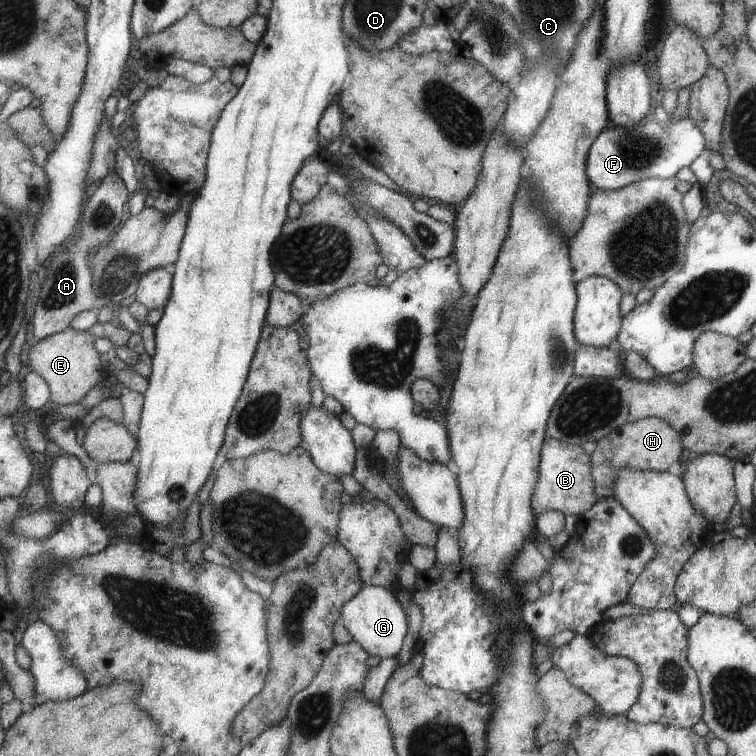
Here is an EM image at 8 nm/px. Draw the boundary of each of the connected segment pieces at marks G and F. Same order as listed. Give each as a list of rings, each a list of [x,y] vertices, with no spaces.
[[[362,585],[354,597],[343,604],[340,610],[339,622],[351,635],[351,638],[369,654],[374,654],[380,659],[391,658],[397,655],[401,648],[401,640],[405,636],[405,614],[397,600],[386,588],[377,585]]]
[[[688,108],[686,110],[686,114],[681,120],[678,122],[673,122],[670,119],[671,113],[668,115],[669,116],[669,125],[667,128],[661,128],[659,124],[657,123],[656,120],[653,121],[639,121],[633,126],[622,126],[622,127],[616,127],[615,125],[612,125],[611,127],[607,127],[607,130],[602,130],[601,133],[598,134],[597,137],[595,137],[595,140],[593,144],[590,146],[590,150],[587,153],[586,156],[586,175],[587,178],[591,181],[591,184],[593,186],[596,186],[597,189],[601,190],[613,190],[613,189],[618,189],[621,188],[622,186],[625,185],[630,185],[631,182],[635,181],[641,181],[644,178],[649,178],[649,177],[657,177],[657,178],[662,178],[666,179],[669,177],[673,177],[674,174],[679,170],[679,168],[688,166],[688,164],[691,164],[697,156],[701,155],[701,150],[703,150],[703,144],[706,144],[706,138],[703,136],[702,131],[699,130],[698,127],[694,125],[693,120],[691,120],[690,115],[688,114]]]

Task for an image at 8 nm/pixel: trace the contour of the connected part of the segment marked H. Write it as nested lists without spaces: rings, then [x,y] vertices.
[[[645,417],[638,421],[623,424],[611,433],[602,435],[590,455],[591,472],[594,482],[594,493],[598,497],[614,496],[614,478],[618,470],[631,467],[636,471],[661,472],[681,460],[681,435],[663,419]]]

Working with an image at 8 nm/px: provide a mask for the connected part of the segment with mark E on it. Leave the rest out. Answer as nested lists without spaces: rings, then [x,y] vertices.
[[[67,326],[39,342],[33,342],[27,352],[27,364],[47,383],[53,404],[77,404],[93,389],[99,378],[99,357],[93,350],[93,336],[85,338],[85,333],[74,331]]]

